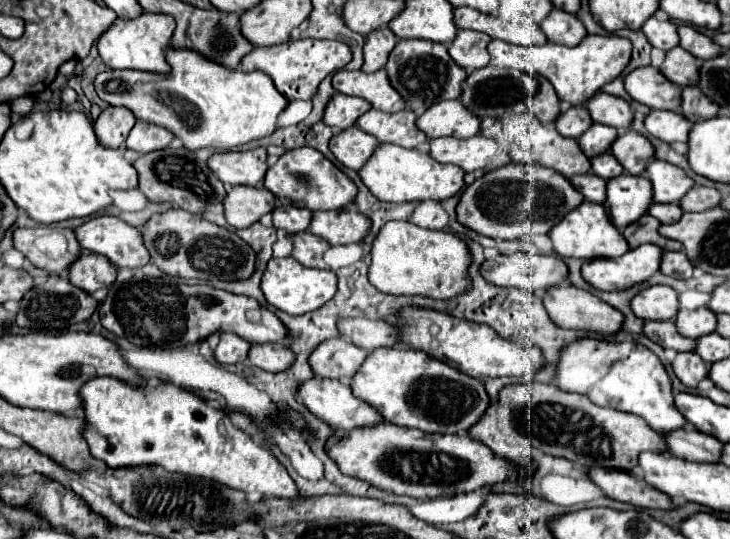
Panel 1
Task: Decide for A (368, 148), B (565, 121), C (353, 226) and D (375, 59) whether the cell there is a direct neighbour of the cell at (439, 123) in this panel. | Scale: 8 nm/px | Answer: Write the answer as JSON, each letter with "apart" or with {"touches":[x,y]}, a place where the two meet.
{"A":"apart","B":"apart","C":"apart","D":"apart"}

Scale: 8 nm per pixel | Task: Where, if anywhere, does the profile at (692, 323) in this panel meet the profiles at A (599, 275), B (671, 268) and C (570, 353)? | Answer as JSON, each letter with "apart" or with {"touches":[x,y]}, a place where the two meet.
{"A":"apart","B":"apart","C":"apart"}

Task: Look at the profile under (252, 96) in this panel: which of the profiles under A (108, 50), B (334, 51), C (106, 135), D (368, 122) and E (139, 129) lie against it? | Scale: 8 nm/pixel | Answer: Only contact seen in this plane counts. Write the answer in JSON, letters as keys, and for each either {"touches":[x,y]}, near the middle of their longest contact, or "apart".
{"A":{"touches":[148,71]},"B":{"touches":[269,78]},"C":{"touches":[125,107]},"D":"apart","E":{"touches":[158,125]}}

